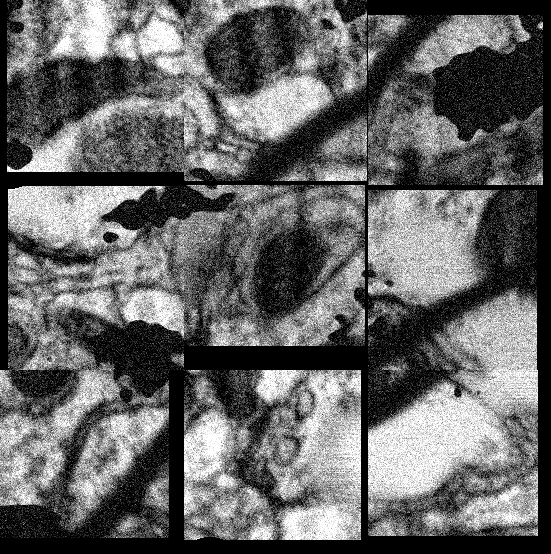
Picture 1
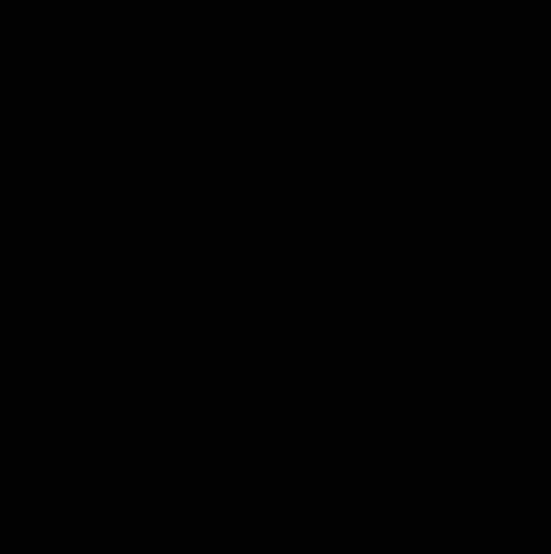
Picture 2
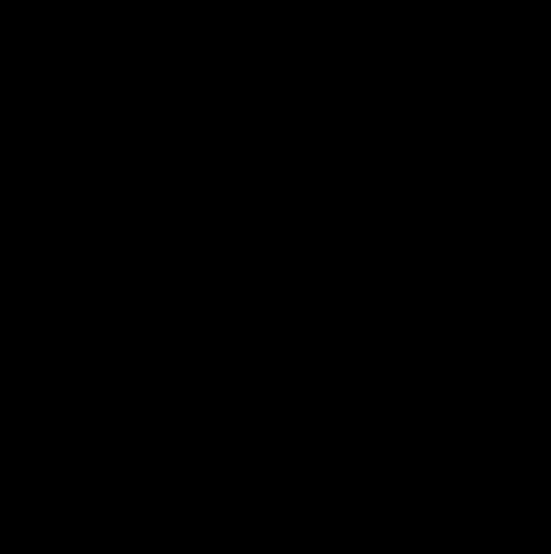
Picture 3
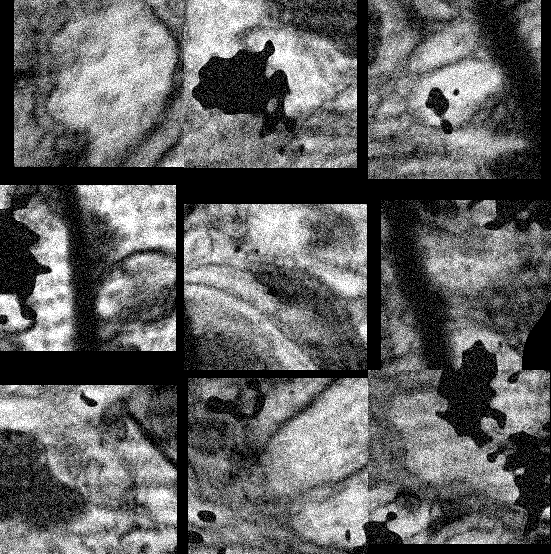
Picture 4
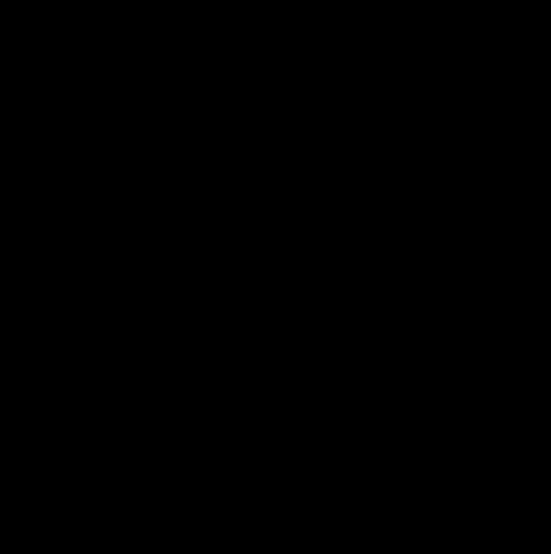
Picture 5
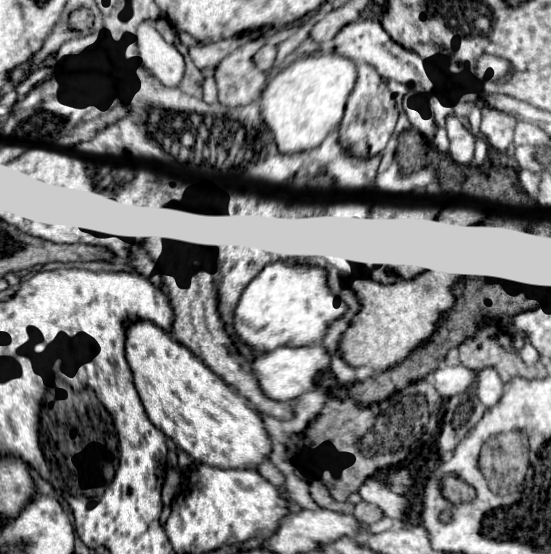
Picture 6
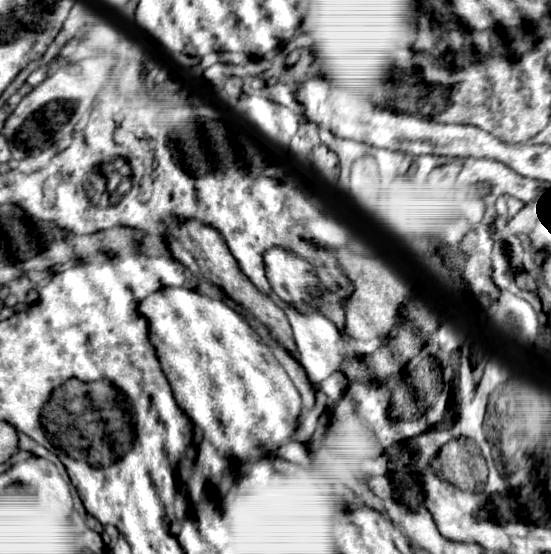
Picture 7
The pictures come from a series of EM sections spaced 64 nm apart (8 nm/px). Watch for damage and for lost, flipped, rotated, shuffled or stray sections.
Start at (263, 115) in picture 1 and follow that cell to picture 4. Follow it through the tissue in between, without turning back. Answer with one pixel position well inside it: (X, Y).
(299, 81)

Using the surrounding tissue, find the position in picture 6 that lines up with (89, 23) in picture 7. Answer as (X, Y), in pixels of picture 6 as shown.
(74, 44)

